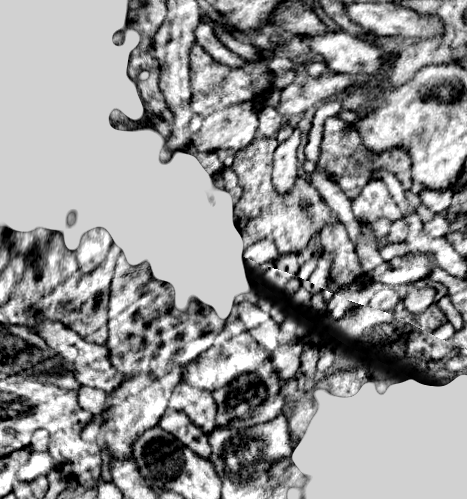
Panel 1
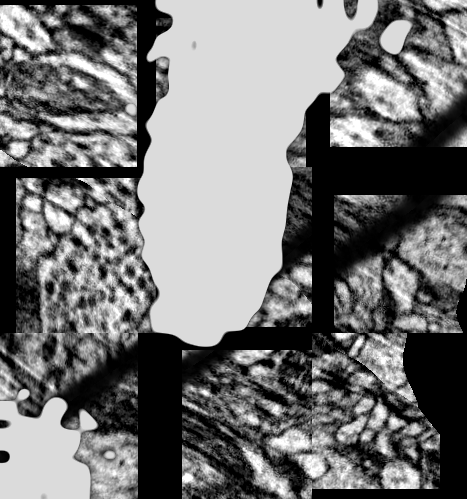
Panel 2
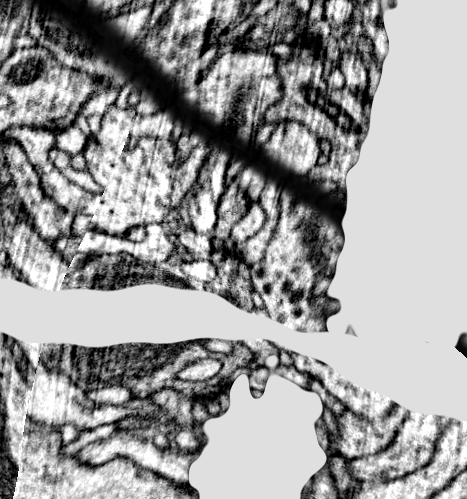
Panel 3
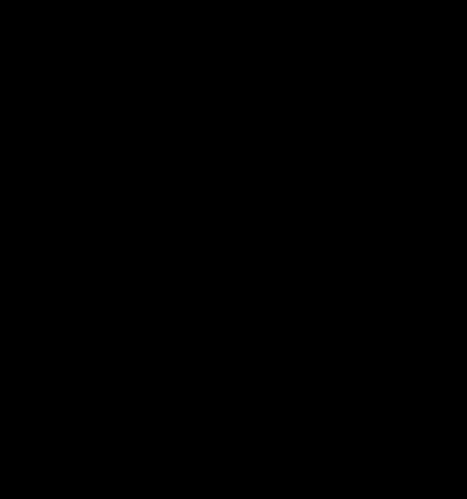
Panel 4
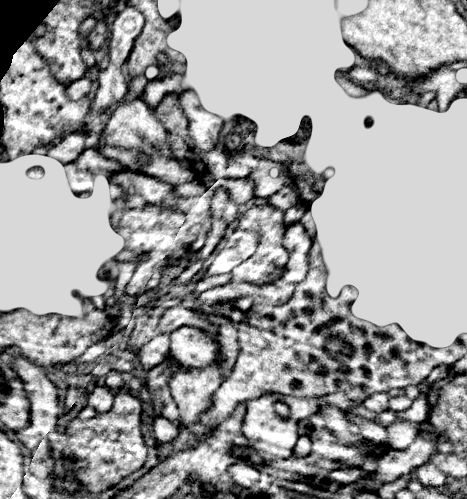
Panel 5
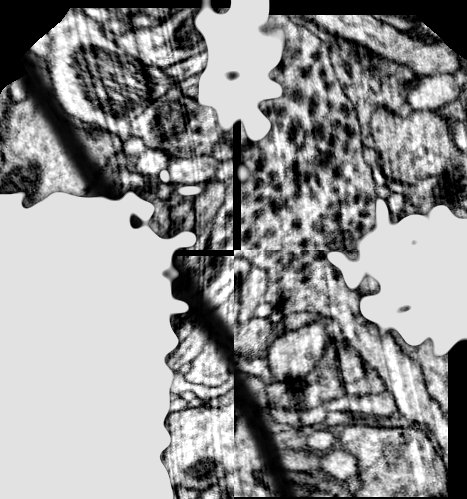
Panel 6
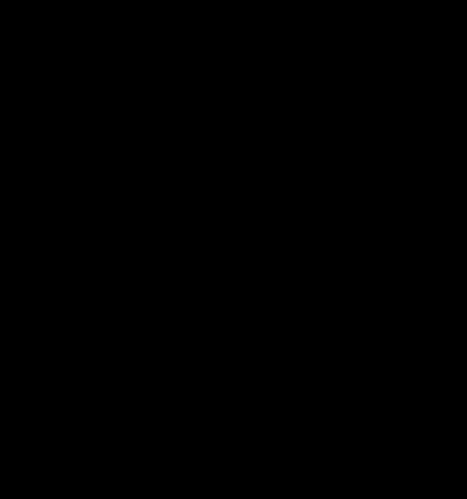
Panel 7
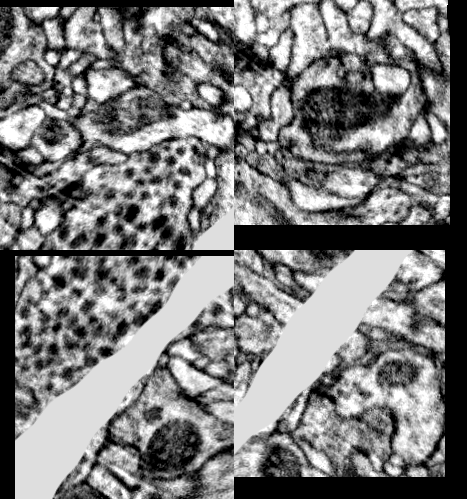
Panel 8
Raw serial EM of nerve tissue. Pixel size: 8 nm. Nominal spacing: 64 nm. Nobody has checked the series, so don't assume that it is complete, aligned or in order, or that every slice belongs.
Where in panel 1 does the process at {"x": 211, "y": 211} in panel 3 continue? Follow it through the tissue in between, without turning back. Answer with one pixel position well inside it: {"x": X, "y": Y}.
{"x": 285, "y": 169}

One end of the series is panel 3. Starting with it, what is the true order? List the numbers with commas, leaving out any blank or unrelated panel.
3, 5, 6, 1, 8, 2

